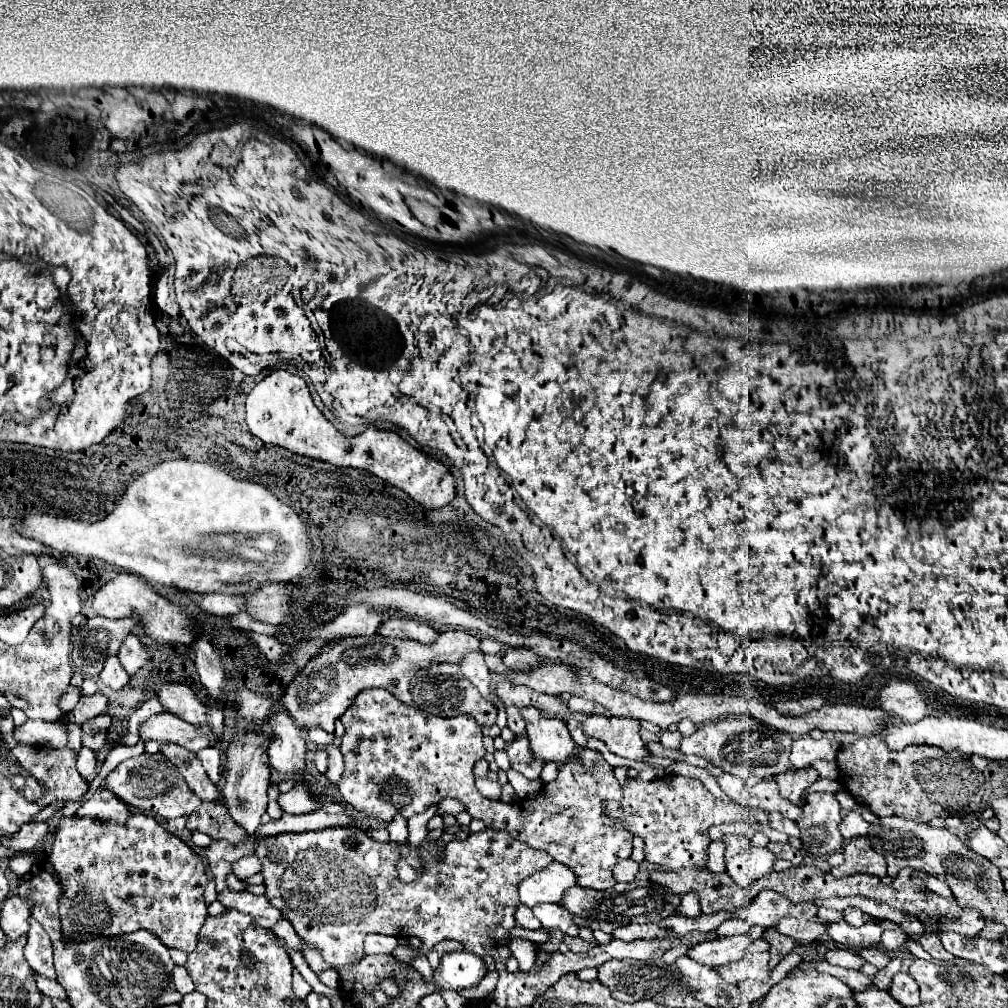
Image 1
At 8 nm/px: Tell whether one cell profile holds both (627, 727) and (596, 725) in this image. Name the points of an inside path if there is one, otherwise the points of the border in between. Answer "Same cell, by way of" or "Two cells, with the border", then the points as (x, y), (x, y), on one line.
Same cell, by way of (616, 728)

